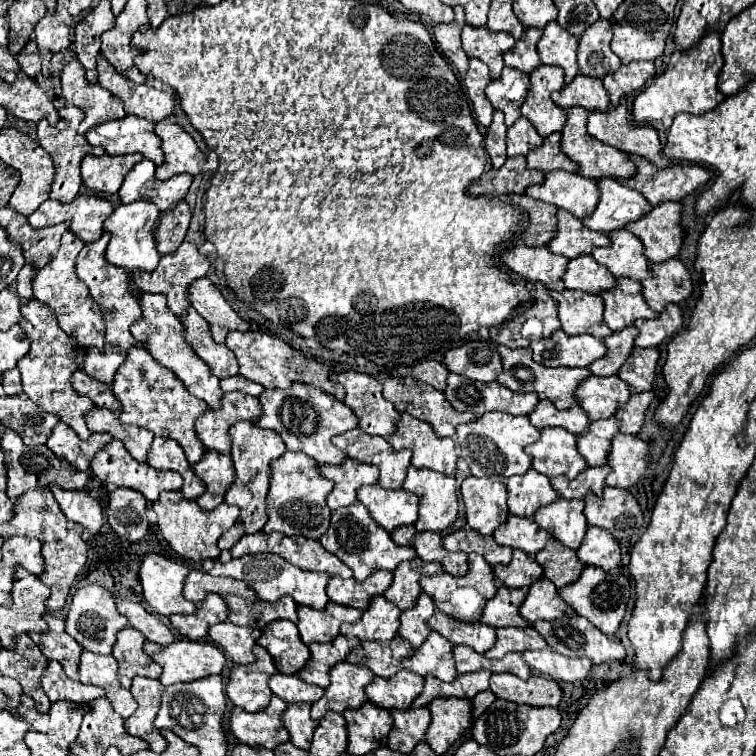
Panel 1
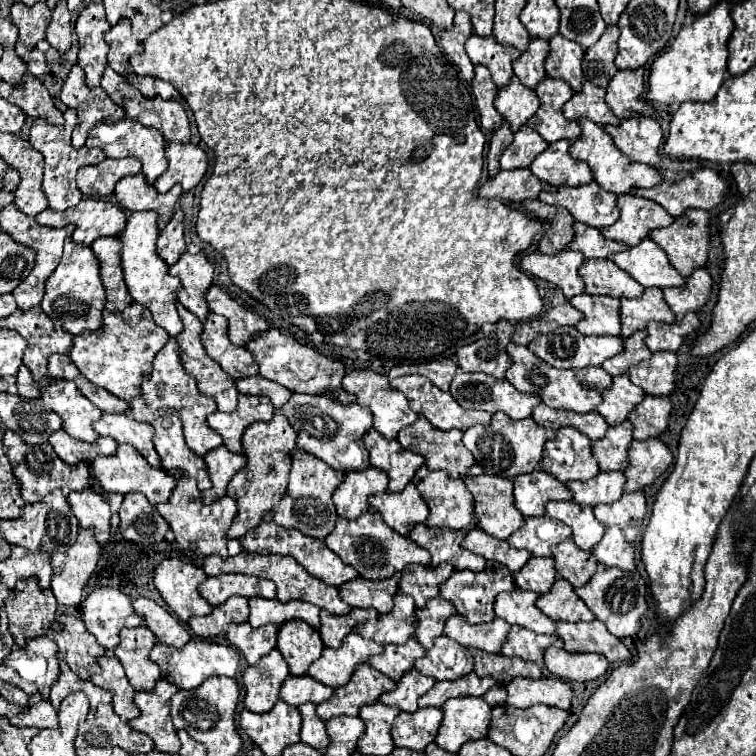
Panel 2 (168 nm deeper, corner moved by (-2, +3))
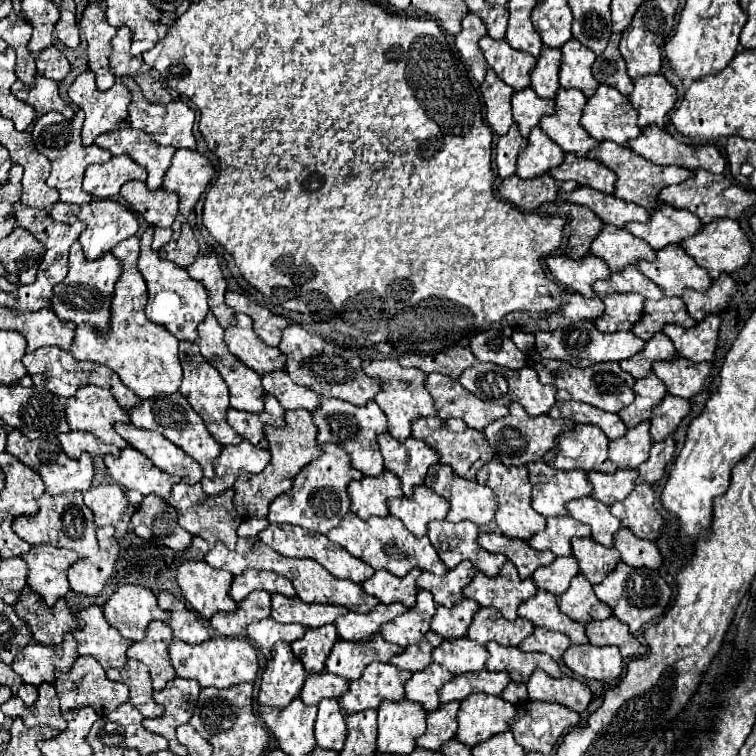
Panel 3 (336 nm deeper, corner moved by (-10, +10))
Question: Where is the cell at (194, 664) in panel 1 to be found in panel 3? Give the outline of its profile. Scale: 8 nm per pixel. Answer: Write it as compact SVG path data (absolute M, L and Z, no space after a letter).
M209 638L201 644L173 640L169 644L169 658L179 678L193 678L201 686L215 688L231 688L241 682L253 682L259 670L255 648L241 638Z

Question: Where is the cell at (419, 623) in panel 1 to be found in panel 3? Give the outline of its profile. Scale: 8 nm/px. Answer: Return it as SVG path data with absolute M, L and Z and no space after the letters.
M461 600L455 602L451 608L437 606L437 614L431 620L431 630L439 634L443 640L451 640L453 636L465 636L467 624L471 622L471 616L477 612L479 604L475 600Z

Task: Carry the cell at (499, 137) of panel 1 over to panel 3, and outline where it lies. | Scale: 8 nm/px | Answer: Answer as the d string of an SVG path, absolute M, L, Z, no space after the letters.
M513 124L505 136L499 138L497 148L495 148L495 162L497 162L497 172L501 178L507 178L515 174L515 162L519 152L525 148L527 140L519 134L519 128Z

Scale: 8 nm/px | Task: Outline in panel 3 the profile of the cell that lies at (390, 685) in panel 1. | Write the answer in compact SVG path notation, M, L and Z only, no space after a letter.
M429 664L425 670L413 672L411 680L407 680L405 698L421 704L425 710L435 710L439 708L439 688L451 678L451 672L441 664Z

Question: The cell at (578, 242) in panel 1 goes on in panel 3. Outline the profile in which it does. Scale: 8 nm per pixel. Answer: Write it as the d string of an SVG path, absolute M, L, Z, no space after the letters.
M603 224L603 230L591 244L591 254L603 258L611 272L625 268L627 264L637 264L637 260L653 260L655 250L641 238L629 234L625 228L613 224Z

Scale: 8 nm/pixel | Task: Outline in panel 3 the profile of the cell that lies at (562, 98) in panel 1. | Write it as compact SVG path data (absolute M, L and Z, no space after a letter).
M599 84L597 92L587 100L585 108L583 108L583 116L581 116L581 126L597 140L611 140L617 144L627 144L629 140L637 138L641 128L637 124L637 116L635 116L635 108L631 108L631 104L627 104L627 98L617 92L615 88L607 86L607 84Z

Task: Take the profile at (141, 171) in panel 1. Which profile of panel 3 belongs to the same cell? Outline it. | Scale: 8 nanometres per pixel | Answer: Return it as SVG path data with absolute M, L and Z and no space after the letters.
M139 180L125 182L121 194L135 212L139 212L151 226L157 228L153 236L153 248L159 250L163 244L167 244L171 240L171 224L177 216L179 196L163 188L147 190L145 182Z

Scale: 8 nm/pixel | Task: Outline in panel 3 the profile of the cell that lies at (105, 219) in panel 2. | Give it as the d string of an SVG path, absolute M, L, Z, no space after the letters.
M109 198L93 200L87 206L79 208L77 218L87 224L79 242L83 246L85 256L91 260L109 252L115 244L133 236L139 228L133 210Z

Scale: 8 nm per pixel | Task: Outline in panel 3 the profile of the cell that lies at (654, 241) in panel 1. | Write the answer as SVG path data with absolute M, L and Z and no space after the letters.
M719 218L719 220L713 220L709 224L703 224L703 228L697 234L683 238L683 242L679 246L701 268L705 268L711 278L717 278L721 272L727 272L729 274L733 270L739 270L741 266L745 266L749 262L749 254L751 254L749 240L745 238L745 234L739 228L739 224L735 220L731 220L731 218Z

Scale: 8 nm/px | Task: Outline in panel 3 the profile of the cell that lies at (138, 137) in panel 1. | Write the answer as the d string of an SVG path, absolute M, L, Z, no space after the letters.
M123 128L123 130L113 130L105 132L99 138L95 138L95 144L109 150L113 156L119 154L129 154L137 164L147 168L147 188L157 190L161 188L161 180L165 172L171 166L175 148L171 146L155 146L153 138L135 128Z

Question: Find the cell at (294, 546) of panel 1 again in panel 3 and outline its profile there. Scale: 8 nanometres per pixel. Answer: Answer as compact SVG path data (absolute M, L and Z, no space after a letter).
M271 524L269 528L265 528L263 532L259 532L261 542L265 542L267 546L271 546L273 550L291 556L291 558L311 558L317 560L325 570L329 570L335 578L347 578L351 582L361 584L363 580L373 576L373 568L361 560L357 560L355 556L347 554L343 548L339 548L335 542L331 542L327 536L319 534L319 532L307 532L305 528L299 526L289 526L289 524Z

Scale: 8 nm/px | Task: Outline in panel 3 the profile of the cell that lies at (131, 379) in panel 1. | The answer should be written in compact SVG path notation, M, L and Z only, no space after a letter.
M187 340L179 342L179 360L181 360L181 366L183 366L183 382L179 386L179 392L189 400L191 408L203 418L209 434L221 446L239 444L243 438L237 436L237 432L225 420L225 412L229 408L229 388L227 388L225 380L219 376L219 372L211 364L207 364L207 360L203 360L203 356L199 352L199 346L193 344L193 342L187 342Z

